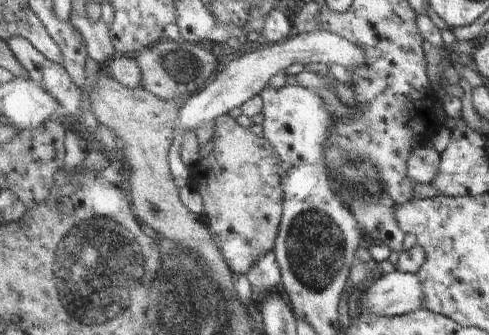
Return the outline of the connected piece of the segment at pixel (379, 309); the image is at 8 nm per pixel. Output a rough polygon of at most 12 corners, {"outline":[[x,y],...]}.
{"outline":[[384,273],[358,313],[391,317],[423,308],[416,275]]}

